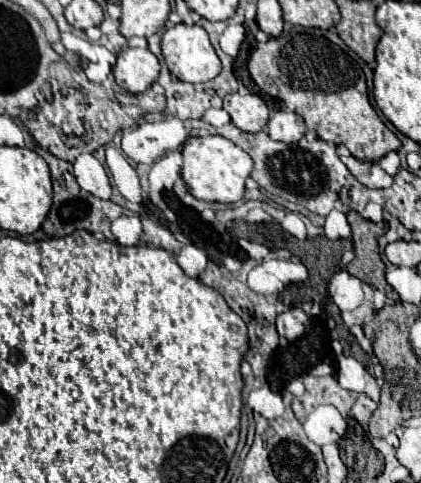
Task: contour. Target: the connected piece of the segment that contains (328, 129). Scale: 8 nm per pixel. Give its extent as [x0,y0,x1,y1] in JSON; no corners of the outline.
[248,33,400,163]

